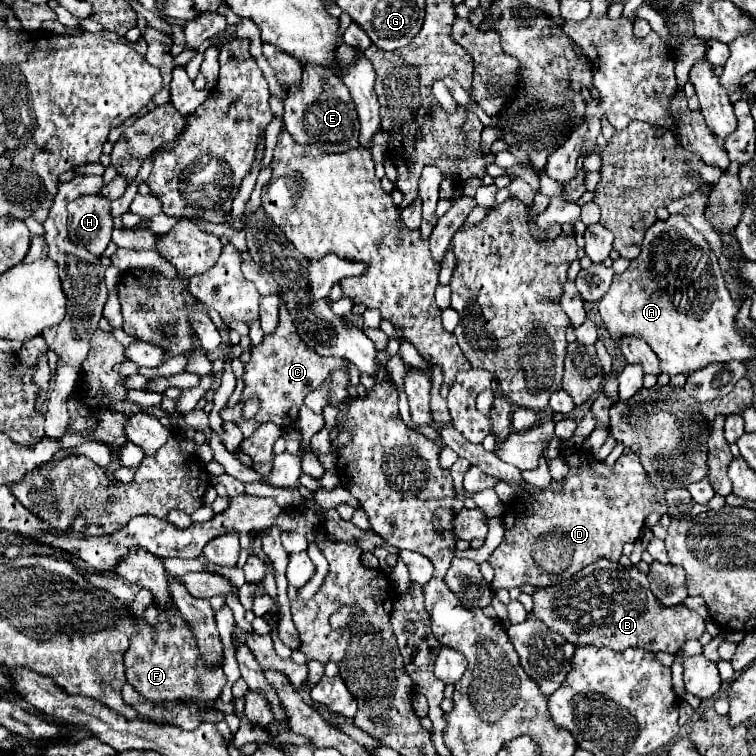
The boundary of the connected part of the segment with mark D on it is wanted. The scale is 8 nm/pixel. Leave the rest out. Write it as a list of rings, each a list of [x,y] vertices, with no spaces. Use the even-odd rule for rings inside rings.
[[[574,451],[562,459],[570,467],[562,481],[552,479],[546,489],[522,483],[524,497],[516,497],[516,503],[524,505],[524,513],[502,515],[504,539],[488,561],[496,573],[494,591],[520,587],[522,583],[548,587],[570,579],[602,557],[616,563],[622,555],[622,545],[638,541],[644,519],[652,511],[668,513],[664,491],[648,483],[648,475],[634,453],[622,455],[612,467],[596,461],[586,451]]]

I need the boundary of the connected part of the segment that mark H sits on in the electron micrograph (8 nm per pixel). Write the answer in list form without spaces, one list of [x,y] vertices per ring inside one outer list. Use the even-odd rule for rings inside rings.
[[[84,195],[68,205],[68,233],[74,243],[86,245],[94,255],[102,255],[112,237],[110,201],[100,195]]]

